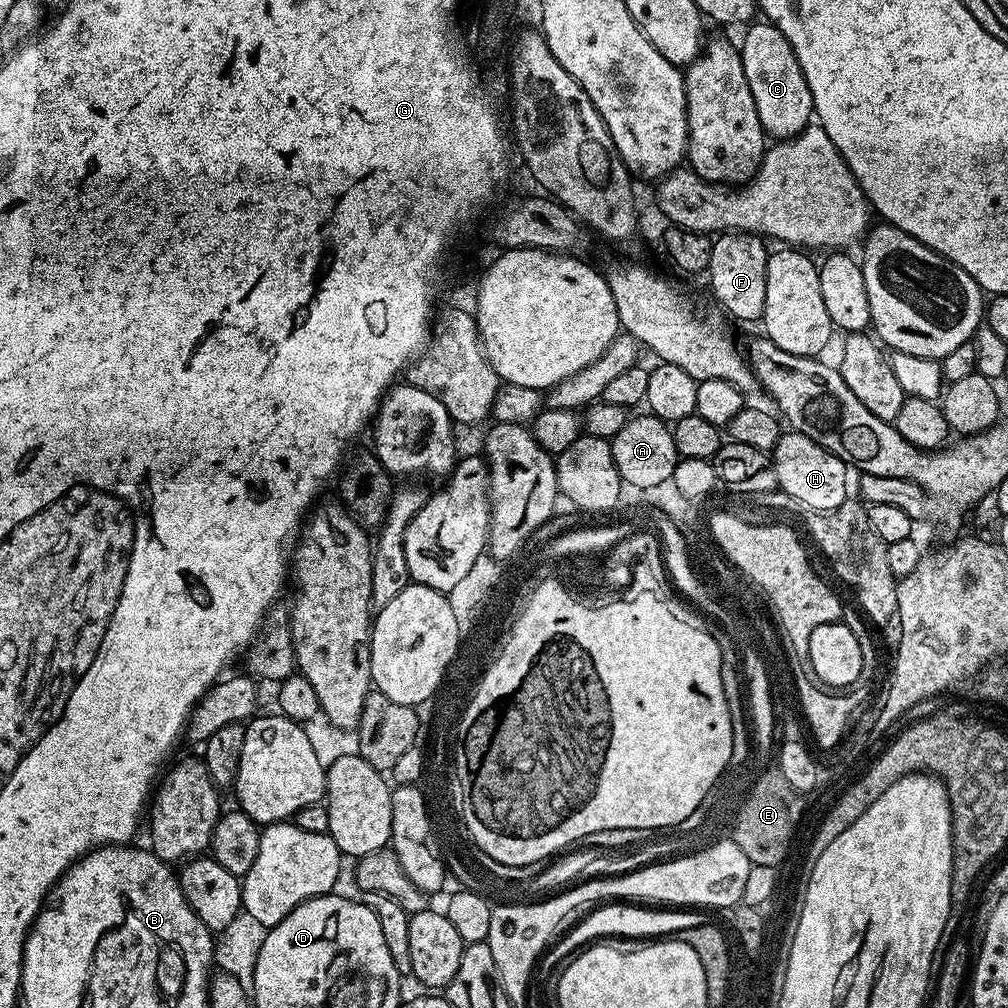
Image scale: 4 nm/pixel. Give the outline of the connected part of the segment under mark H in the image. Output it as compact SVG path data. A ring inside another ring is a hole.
M788 430L776 443L771 453L772 466L776 469L776 483L779 491L796 498L800 506L817 512L832 511L849 499L848 468L833 452L828 452L818 442L795 430Z

